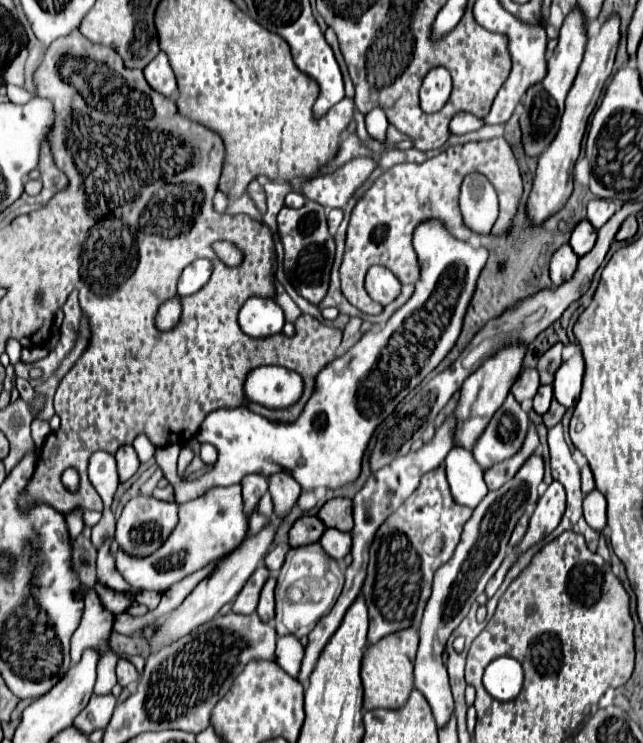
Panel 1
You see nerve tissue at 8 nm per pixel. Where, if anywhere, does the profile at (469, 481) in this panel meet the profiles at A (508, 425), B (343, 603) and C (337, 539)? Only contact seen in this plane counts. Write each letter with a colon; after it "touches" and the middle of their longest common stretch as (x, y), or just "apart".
A: touches (477, 462)
B: touches (447, 454)
C: apart

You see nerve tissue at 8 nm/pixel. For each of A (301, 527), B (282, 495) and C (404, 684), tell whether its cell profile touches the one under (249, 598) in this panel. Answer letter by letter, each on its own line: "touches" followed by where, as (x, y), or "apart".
A: apart
B: apart
C: apart

